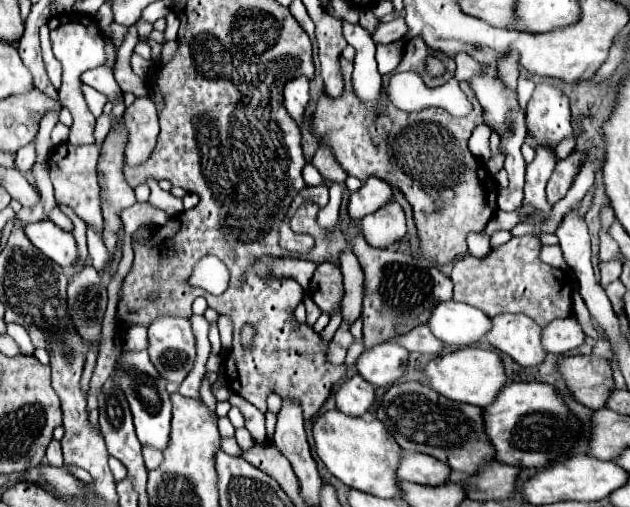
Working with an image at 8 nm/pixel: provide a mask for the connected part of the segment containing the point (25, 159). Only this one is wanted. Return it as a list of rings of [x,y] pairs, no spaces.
[[[34,144],[24,146],[20,152],[16,152],[16,164],[26,164],[26,170],[34,164],[36,160],[36,152],[34,152]]]

